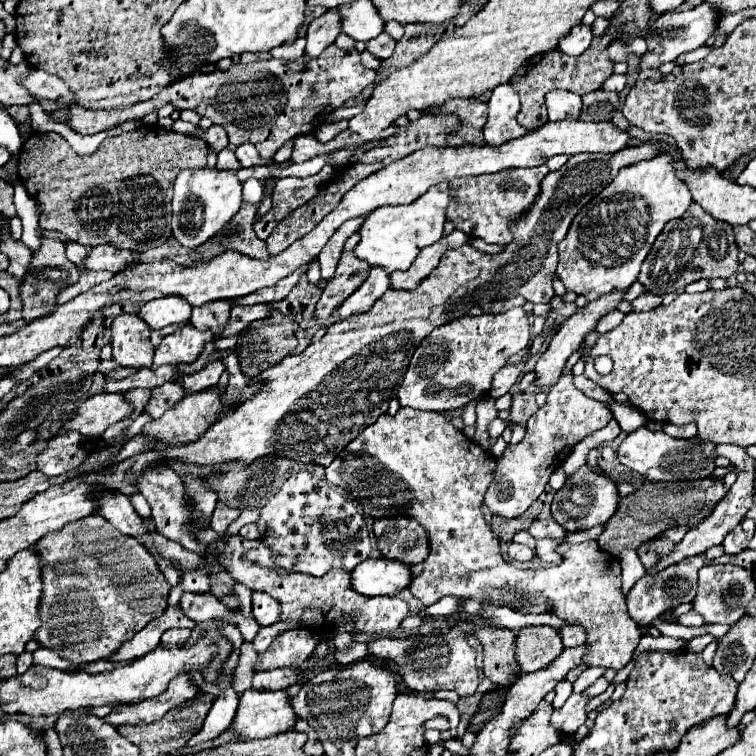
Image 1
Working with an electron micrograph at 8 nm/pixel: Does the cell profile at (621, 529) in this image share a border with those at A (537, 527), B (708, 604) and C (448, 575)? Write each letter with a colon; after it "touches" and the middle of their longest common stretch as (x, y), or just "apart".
A: apart
B: apart
C: touches (604, 550)

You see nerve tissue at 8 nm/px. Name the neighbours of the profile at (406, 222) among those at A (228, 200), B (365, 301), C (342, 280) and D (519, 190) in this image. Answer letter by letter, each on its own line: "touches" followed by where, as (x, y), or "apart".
A: apart
B: touches (381, 266)
C: touches (354, 252)
D: touches (447, 206)

